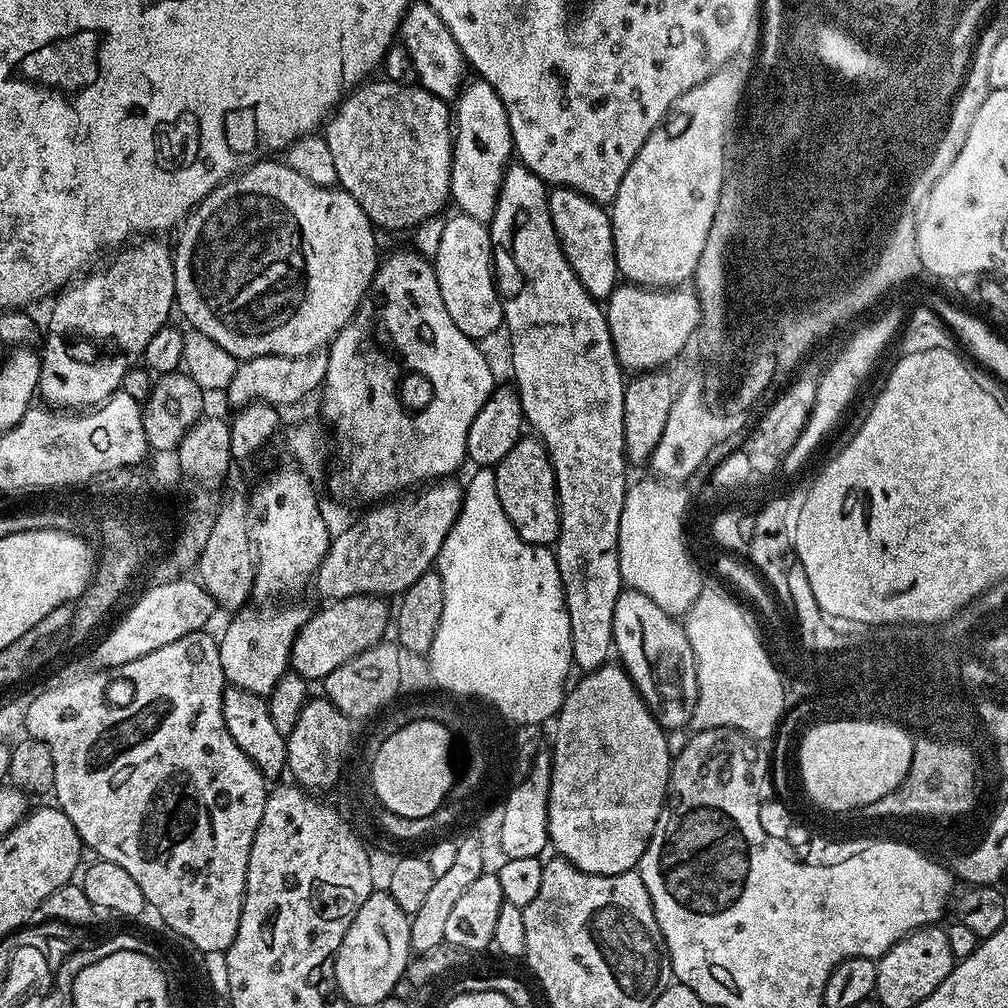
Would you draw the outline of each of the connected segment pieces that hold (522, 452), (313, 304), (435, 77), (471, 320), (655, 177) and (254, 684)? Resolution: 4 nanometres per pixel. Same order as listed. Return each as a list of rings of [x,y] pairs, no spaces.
[[[528,434],[517,442],[514,450],[502,458],[500,464],[495,465],[496,481],[498,482],[498,498],[502,501],[502,510],[506,510],[506,518],[518,530],[518,534],[527,544],[555,545],[560,533],[560,503],[556,497],[556,475],[548,457],[548,449],[535,435]]]
[[[276,158],[259,160],[244,171],[237,172],[235,176],[229,176],[188,213],[179,232],[180,237],[176,240],[176,248],[174,244],[172,261],[176,287],[175,307],[192,323],[189,325],[195,331],[206,334],[206,338],[214,338],[214,342],[218,342],[218,346],[222,346],[222,350],[236,357],[237,361],[259,356],[309,356],[311,352],[321,351],[325,346],[331,345],[333,338],[346,327],[358,310],[378,267],[377,229],[371,218],[362,210],[362,206],[354,202],[352,195],[339,186],[314,186],[314,182],[306,182],[302,174],[294,174],[294,170],[290,170],[287,164]]]
[[[426,2],[409,3],[404,11],[404,18],[400,22],[398,40],[408,52],[412,71],[419,87],[425,88],[430,94],[434,94],[445,102],[455,101],[460,94],[460,89],[466,83],[470,65],[465,60],[458,42],[454,42],[454,34],[450,34],[446,22],[438,18],[435,10]]]
[[[461,212],[455,215],[445,219],[442,242],[438,242],[434,257],[438,290],[442,290],[442,302],[450,314],[450,322],[472,340],[484,342],[504,322],[492,266],[492,234],[489,225]]]
[[[735,68],[720,72],[703,88],[682,94],[683,99],[676,104],[675,110],[668,111],[668,115],[652,131],[650,138],[646,138],[634,162],[630,162],[630,170],[626,170],[626,178],[622,178],[622,186],[618,186],[618,194],[610,205],[617,270],[627,283],[651,289],[672,290],[677,286],[687,285],[687,280],[692,275],[697,275],[698,258],[702,254],[702,246],[706,246],[706,238],[710,236],[710,226],[714,222],[723,188],[726,161],[724,131],[745,92],[746,79],[741,69]]]
[[[260,604],[257,608],[245,606],[231,617],[232,620],[224,628],[224,633],[219,633],[218,643],[220,646],[220,657],[222,658],[222,670],[224,679],[233,688],[250,690],[254,694],[268,697],[274,690],[278,678],[289,671],[292,658],[292,647],[294,638],[302,630],[310,615],[309,609],[304,609],[300,604]]]

